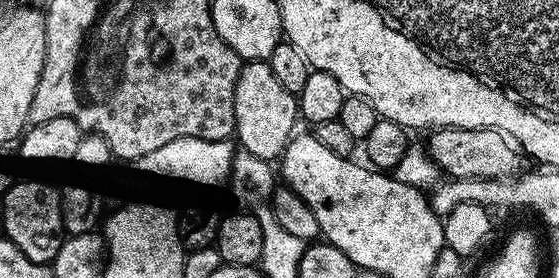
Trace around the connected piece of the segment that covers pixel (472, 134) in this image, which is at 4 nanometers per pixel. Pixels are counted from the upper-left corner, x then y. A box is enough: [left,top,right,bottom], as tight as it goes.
[429,128,523,180]

